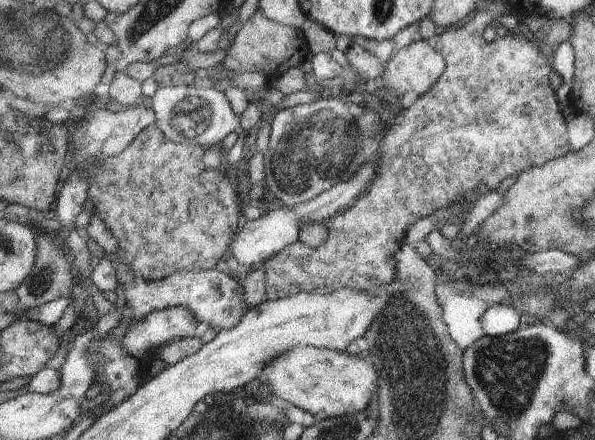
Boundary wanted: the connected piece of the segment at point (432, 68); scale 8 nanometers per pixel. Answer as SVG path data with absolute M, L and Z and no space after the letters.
M420 39L418 42L399 50L386 62L386 70L384 70L380 85L382 88L394 92L398 98L408 94L408 92L416 92L420 98L423 94L432 90L432 86L440 80L440 76L444 74L446 67L447 61L436 50L434 42Z

